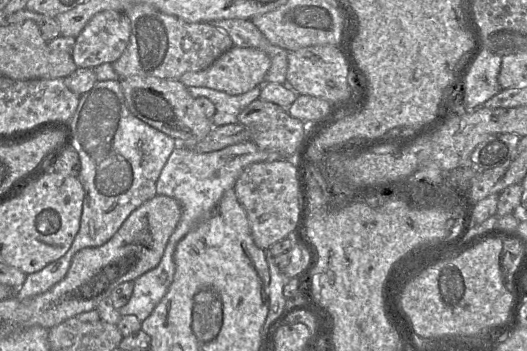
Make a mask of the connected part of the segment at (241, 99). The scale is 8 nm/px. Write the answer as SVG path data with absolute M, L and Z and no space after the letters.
M260 85L243 94L229 95L207 87L187 87L193 98L206 97L213 102L216 111L211 122L214 126L238 123L238 115L252 101L260 97L261 88Z

